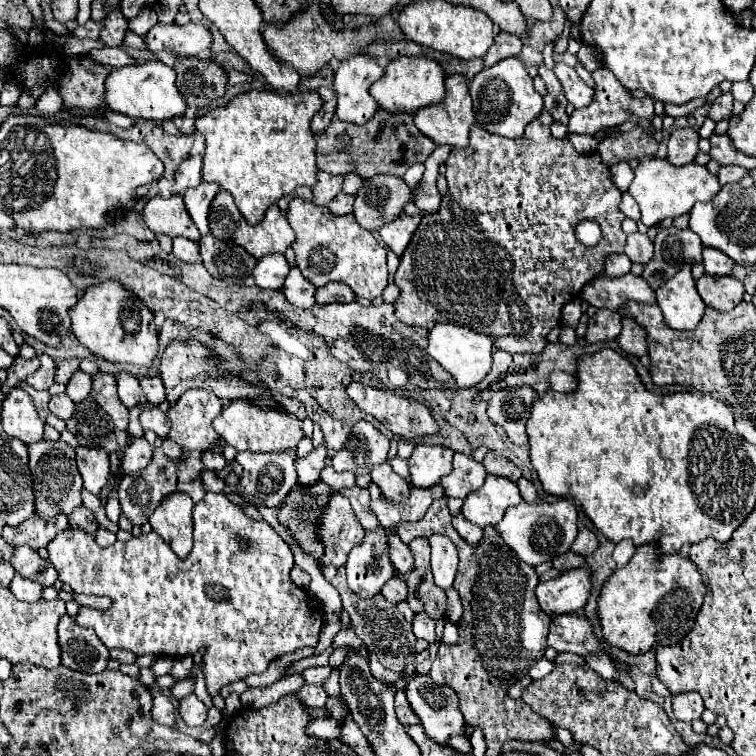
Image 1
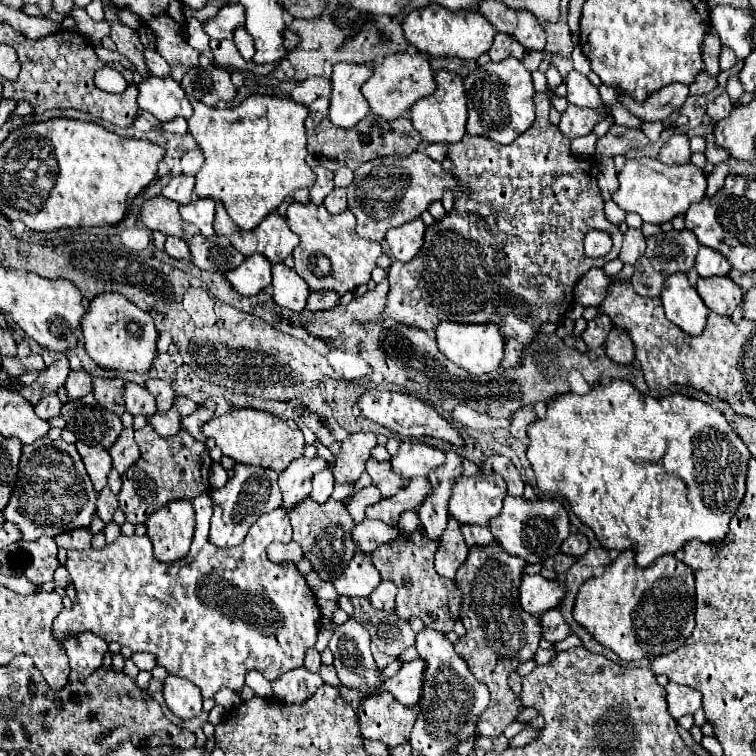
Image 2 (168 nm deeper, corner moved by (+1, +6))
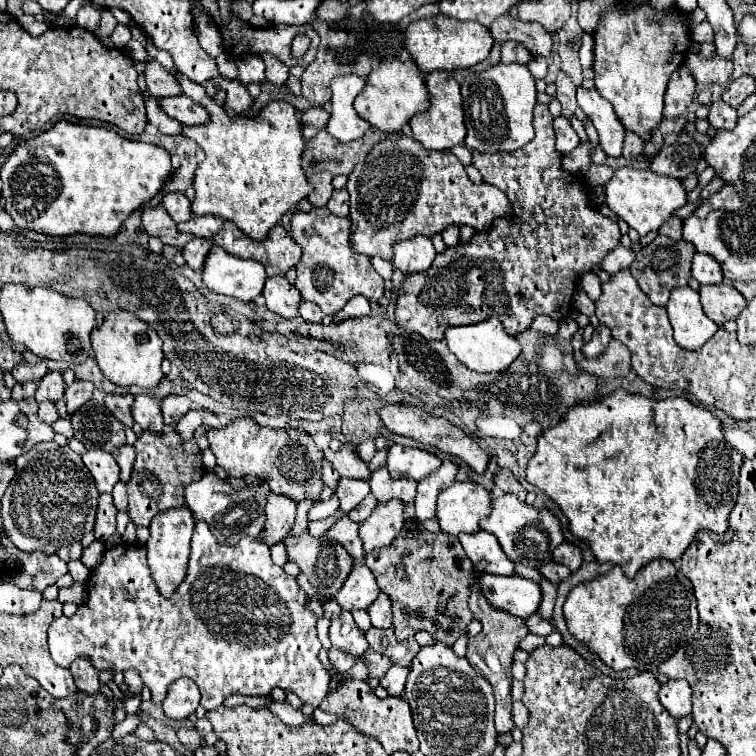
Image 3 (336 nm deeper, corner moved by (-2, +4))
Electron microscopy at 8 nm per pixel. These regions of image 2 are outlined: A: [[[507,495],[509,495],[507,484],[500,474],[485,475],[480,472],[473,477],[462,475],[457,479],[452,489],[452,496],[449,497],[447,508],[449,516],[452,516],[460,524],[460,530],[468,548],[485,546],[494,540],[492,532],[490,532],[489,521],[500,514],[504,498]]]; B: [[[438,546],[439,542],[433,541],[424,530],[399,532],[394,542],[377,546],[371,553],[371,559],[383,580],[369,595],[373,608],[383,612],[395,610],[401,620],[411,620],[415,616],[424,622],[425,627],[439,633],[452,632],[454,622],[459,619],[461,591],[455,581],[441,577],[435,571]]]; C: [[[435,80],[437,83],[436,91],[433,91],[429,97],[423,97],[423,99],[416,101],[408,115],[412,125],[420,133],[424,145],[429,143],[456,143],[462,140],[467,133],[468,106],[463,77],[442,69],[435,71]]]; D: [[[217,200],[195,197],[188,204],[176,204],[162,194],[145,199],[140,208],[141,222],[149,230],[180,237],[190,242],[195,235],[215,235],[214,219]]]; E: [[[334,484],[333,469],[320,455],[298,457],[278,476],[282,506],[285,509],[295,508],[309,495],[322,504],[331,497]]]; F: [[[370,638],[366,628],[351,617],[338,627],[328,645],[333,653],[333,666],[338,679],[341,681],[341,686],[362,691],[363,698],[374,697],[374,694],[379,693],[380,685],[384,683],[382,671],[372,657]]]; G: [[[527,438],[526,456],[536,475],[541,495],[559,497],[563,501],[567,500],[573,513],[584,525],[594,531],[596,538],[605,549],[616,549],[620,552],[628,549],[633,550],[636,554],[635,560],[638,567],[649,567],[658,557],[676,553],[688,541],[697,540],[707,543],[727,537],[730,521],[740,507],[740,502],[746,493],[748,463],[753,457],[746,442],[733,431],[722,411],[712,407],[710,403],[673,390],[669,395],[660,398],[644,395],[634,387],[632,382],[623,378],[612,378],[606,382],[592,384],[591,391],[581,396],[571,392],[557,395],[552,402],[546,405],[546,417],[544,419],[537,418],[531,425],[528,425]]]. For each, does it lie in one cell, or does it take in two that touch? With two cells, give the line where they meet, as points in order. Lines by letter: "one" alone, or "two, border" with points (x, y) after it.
A: two, border (460, 524), (474, 523), (488, 526)
B: two, border (383, 580), (390, 579), (396, 587), (395, 609)
C: one
D: two, border (179, 204), (178, 212), (181, 218), (185, 222), (192, 224), (200, 232)
E: two, border (327, 466), (318, 470), (311, 477), (310, 494)
F: one
G: one

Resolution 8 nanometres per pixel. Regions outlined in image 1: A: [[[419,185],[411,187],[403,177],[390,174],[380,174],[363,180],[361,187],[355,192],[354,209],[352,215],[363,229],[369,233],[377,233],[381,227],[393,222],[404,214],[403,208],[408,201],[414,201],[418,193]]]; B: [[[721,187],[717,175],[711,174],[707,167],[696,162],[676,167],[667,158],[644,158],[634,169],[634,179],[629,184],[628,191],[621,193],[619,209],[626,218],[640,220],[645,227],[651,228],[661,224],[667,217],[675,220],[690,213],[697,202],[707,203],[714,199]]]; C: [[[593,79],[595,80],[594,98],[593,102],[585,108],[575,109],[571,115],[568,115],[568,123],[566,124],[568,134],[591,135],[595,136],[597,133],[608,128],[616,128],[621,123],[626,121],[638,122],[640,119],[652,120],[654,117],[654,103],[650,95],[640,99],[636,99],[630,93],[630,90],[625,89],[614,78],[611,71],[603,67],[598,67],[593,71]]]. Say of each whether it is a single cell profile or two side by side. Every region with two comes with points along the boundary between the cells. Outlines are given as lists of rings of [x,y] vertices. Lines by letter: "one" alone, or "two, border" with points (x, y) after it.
A: one
B: two, border (628, 191), (628, 194), (636, 202), (640, 213), (640, 220)
C: one

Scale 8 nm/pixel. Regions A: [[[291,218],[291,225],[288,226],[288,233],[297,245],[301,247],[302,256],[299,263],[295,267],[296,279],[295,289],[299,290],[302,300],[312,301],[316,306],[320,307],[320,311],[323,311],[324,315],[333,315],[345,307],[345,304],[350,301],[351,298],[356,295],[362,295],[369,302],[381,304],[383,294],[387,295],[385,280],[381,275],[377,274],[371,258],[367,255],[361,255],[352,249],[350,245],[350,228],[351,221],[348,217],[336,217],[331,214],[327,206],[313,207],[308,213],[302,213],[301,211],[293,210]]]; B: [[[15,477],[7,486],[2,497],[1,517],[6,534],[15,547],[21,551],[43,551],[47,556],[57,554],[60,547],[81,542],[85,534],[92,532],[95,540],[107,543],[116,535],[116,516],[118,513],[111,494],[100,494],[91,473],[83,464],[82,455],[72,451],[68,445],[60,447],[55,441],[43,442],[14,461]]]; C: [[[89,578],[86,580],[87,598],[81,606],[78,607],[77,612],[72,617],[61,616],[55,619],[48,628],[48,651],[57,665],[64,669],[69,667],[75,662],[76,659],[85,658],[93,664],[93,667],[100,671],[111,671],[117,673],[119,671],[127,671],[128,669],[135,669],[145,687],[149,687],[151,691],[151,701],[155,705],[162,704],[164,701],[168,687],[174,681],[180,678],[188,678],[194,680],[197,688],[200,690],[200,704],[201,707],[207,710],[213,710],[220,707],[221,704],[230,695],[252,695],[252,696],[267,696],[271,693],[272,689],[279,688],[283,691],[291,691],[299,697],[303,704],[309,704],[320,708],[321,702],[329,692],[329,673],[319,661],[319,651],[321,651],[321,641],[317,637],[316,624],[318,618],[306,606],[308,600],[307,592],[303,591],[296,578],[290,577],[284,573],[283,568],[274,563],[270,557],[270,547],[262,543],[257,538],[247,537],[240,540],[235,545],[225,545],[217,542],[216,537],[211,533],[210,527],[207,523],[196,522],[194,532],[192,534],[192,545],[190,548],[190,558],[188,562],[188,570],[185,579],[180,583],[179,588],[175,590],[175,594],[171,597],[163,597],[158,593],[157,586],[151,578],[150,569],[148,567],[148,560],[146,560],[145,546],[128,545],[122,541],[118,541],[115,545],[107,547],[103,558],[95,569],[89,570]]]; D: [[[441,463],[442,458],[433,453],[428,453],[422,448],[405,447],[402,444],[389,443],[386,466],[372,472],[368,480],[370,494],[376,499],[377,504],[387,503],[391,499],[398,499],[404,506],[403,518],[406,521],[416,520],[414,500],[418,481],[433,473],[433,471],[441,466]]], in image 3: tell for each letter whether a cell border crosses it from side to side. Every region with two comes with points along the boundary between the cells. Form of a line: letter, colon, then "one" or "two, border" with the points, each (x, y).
A: one
B: two, border (100, 494), (97, 498), (92, 531)
C: one
D: two, border (386, 465), (388, 472), (393, 477), (410, 477), (417, 482)

